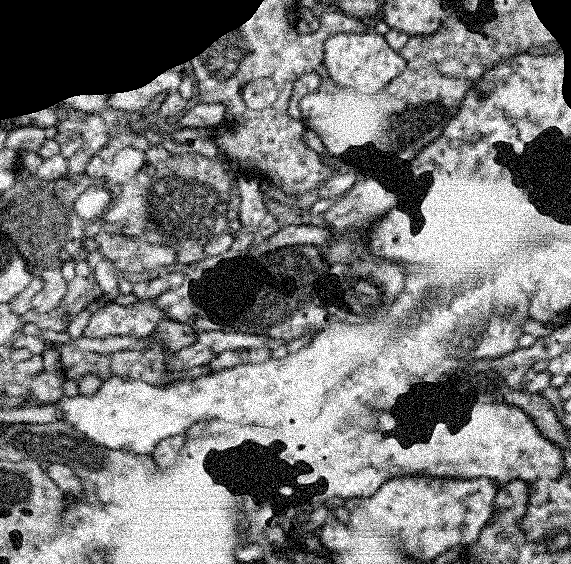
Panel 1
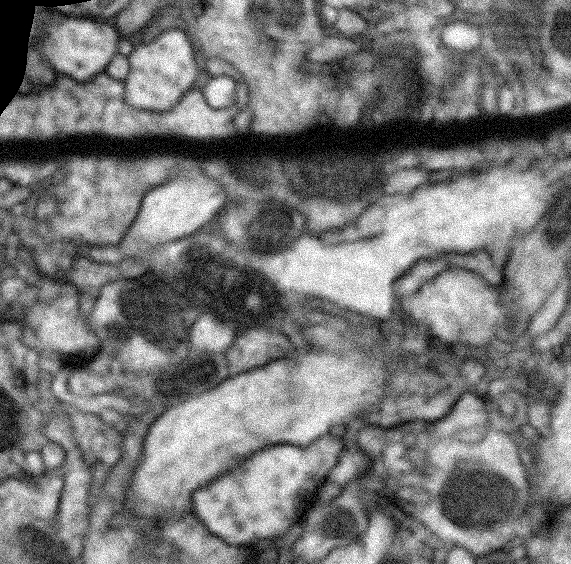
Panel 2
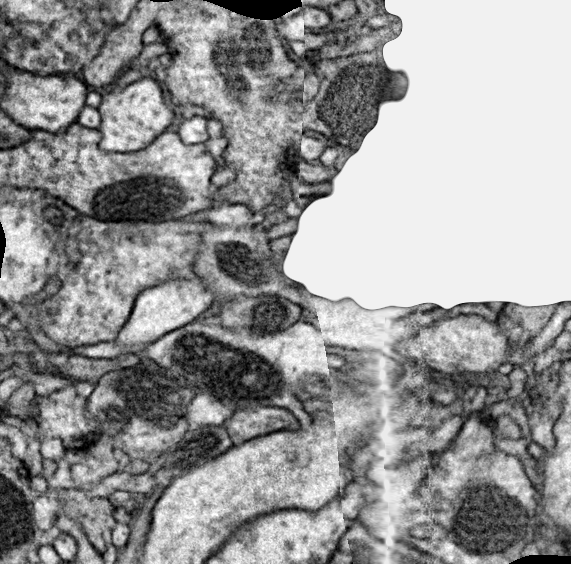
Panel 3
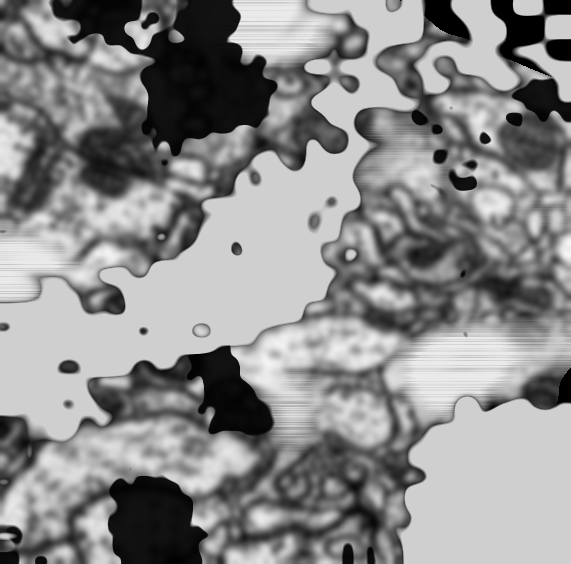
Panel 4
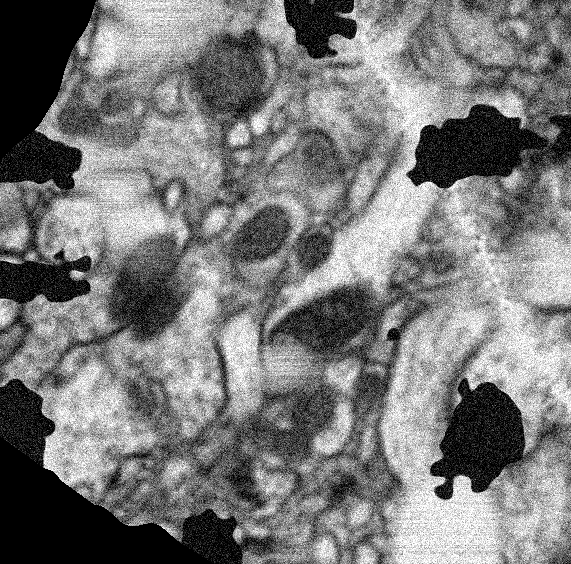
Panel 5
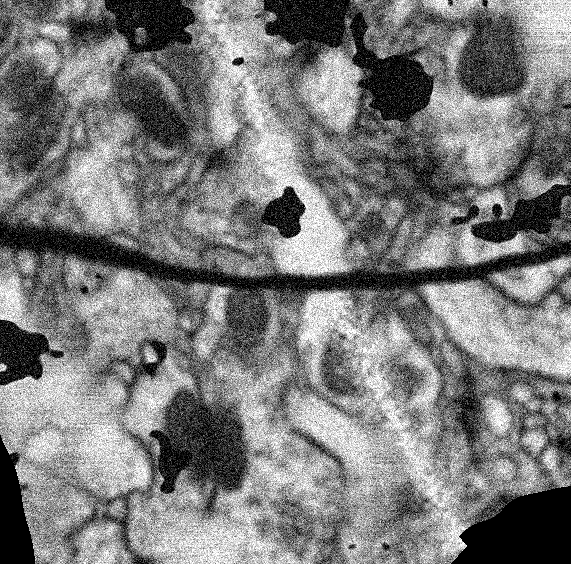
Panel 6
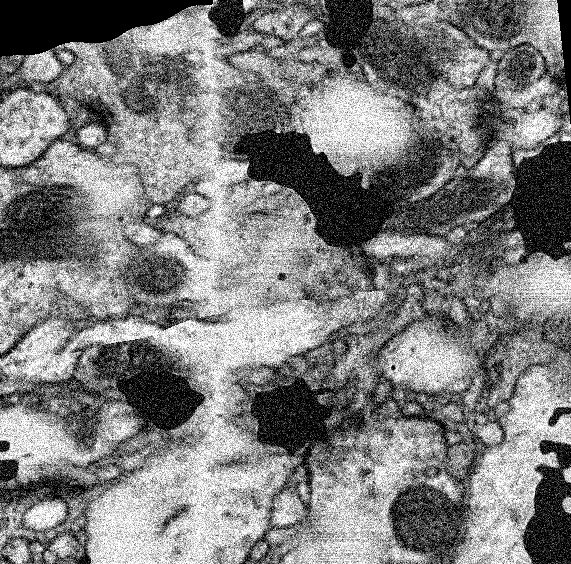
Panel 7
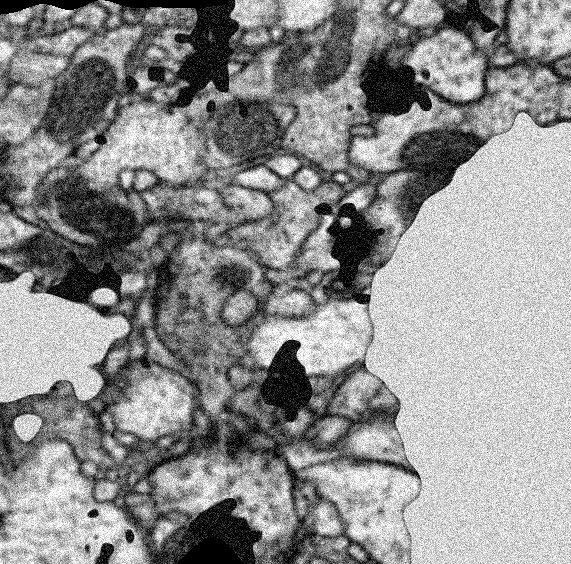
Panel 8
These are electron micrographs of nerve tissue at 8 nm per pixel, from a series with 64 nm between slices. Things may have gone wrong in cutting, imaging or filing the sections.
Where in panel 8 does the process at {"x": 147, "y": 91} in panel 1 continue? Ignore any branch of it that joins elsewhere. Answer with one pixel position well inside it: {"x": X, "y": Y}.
{"x": 302, "y": 11}

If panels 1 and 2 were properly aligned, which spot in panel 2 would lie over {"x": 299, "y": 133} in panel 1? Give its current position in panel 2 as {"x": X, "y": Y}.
{"x": 249, "y": 114}

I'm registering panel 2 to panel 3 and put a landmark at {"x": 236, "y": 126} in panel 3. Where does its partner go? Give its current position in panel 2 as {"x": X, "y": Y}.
{"x": 264, "y": 93}

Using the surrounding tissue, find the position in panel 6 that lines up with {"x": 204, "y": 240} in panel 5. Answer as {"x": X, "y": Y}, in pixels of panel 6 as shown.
{"x": 208, "y": 373}

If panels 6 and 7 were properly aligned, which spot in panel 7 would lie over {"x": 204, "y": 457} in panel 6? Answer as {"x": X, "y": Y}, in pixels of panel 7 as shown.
{"x": 20, "y": 219}

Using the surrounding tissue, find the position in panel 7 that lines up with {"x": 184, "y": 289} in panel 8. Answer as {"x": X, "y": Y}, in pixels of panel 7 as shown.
{"x": 337, "y": 264}

